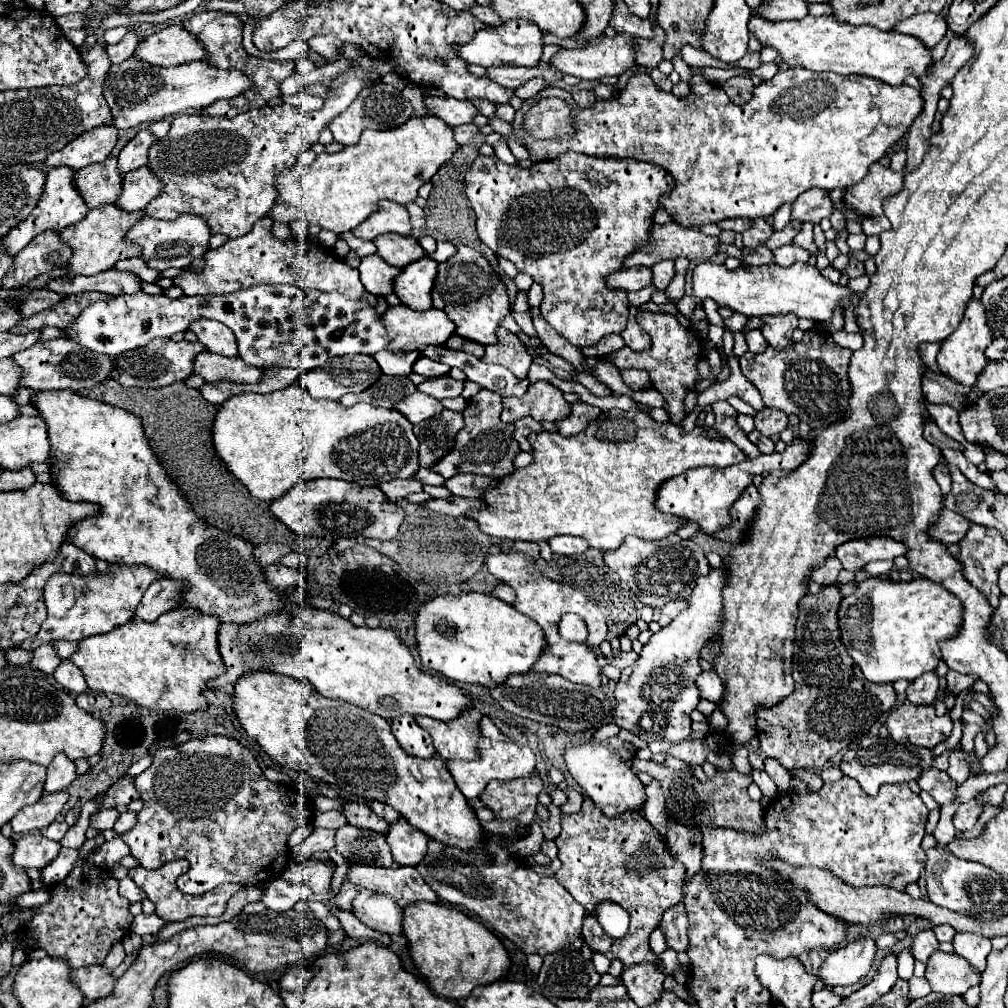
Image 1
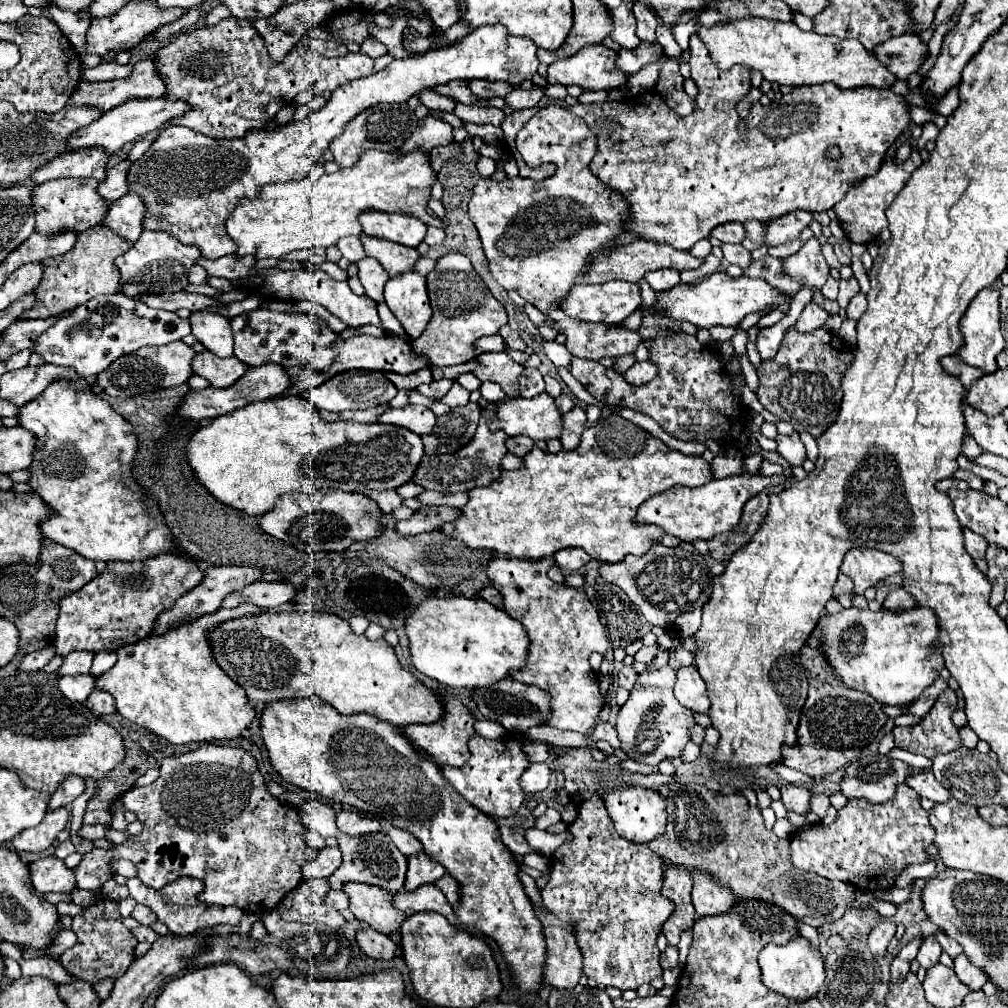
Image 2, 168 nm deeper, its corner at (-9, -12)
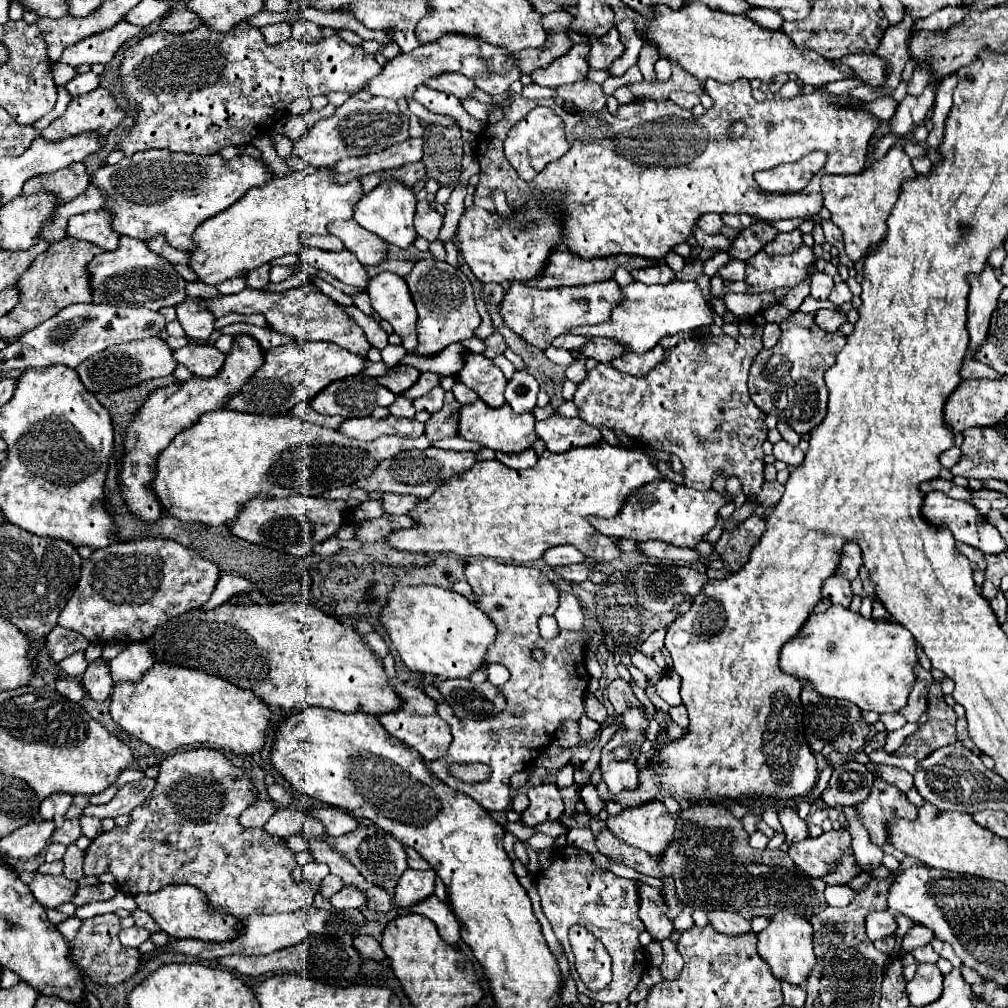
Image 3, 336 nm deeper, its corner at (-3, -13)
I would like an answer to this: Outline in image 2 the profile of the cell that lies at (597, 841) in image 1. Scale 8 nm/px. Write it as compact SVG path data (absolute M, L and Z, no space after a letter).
M594 794L590 800L584 800L578 808L576 820L568 828L572 840L562 844L552 854L550 882L542 890L544 906L558 918L574 924L576 944L582 952L582 964L586 978L596 980L600 986L614 986L620 990L636 990L640 984L646 984L662 974L660 950L656 938L662 930L662 924L672 914L674 904L668 898L662 898L662 860L646 846L634 844L618 836L612 830L612 820L604 808L600 794Z

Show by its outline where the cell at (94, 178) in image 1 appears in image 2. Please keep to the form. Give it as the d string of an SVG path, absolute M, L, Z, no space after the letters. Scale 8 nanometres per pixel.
M62 178L62 180L48 180L32 188L34 200L34 218L36 218L36 232L52 236L64 230L84 232L102 222L106 216L108 204L98 196L96 188L98 182L90 178Z

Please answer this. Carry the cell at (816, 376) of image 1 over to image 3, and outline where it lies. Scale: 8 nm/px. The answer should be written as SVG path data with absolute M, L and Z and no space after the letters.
M790 313L790 317L780 323L780 331L782 331L780 341L772 349L762 349L750 367L750 375L748 375L750 397L760 411L764 411L766 415L778 417L778 421L788 423L796 433L800 433L800 435L810 433L816 425L822 423L822 419L826 415L828 387L824 383L824 373L836 363L836 355L844 347L846 339L840 333L822 331L812 321L812 315L808 315L808 313Z

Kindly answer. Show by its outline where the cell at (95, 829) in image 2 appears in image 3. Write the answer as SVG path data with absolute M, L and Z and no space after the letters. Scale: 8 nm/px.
M66 819L62 821L62 825L58 825L58 829L52 835L54 843L64 843L64 845L72 845L82 837L82 829L80 829L80 821L78 819Z

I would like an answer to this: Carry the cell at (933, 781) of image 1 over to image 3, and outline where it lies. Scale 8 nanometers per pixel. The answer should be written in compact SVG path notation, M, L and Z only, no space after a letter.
M876 765L876 769L878 769L878 775L884 781L896 785L902 793L908 793L910 789L914 789L914 777L912 777L912 773L900 769L900 767L890 767L890 765Z

